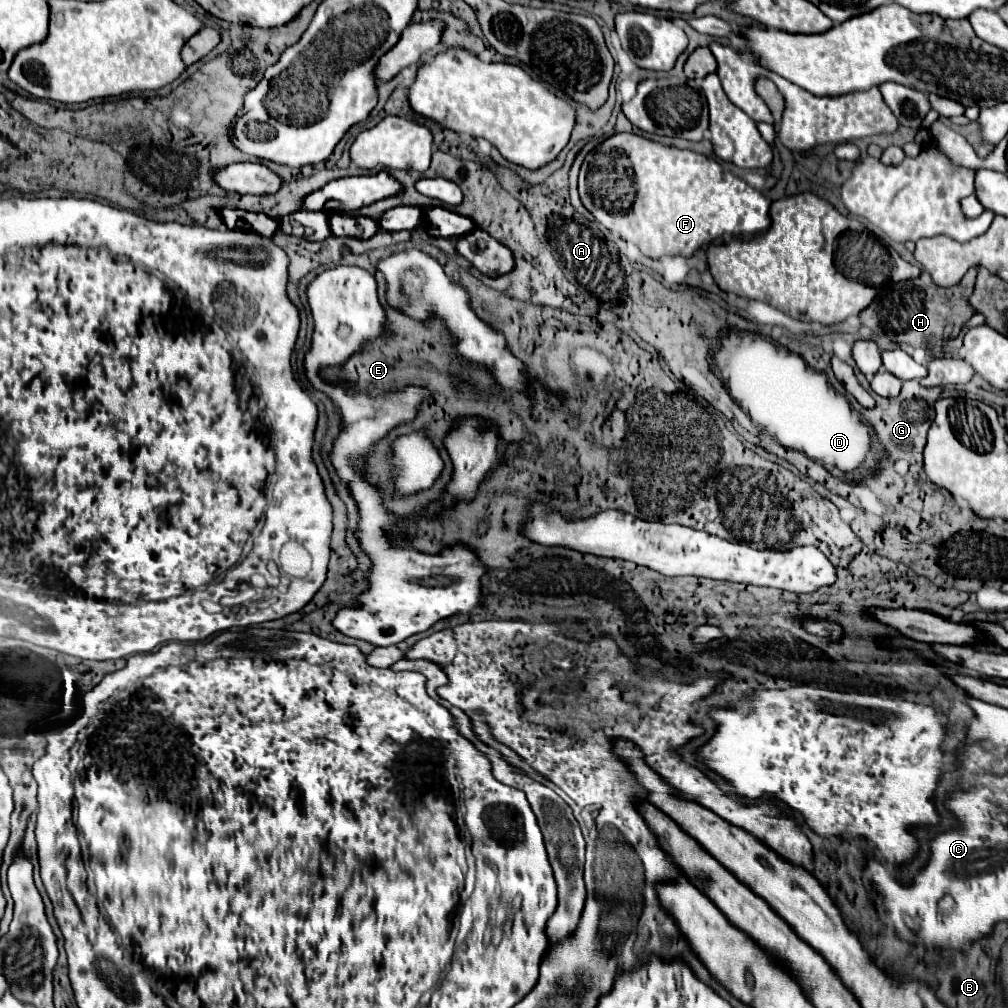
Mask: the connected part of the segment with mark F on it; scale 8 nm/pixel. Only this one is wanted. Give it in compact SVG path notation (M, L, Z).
M616 133L586 155L580 169L578 189L584 207L596 217L596 221L606 229L620 233L622 239L638 245L638 249L650 259L660 259L662 255L692 257L694 251L710 245L722 235L756 235L768 231L772 223L772 201L762 191L756 191L746 181L724 171L714 159L688 149L666 147L632 133Z

